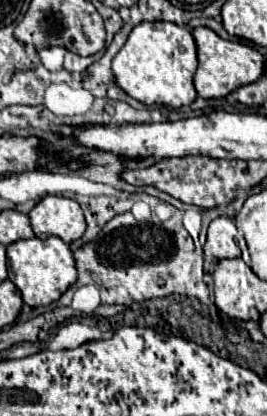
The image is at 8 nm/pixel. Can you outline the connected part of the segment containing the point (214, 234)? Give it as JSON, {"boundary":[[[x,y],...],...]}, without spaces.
{"boundary":[[[225,216],[215,218],[207,230],[207,240],[205,240],[207,254],[213,254],[219,260],[241,256],[241,248],[235,240],[235,234],[237,234],[237,228],[231,218],[225,218]]]}

